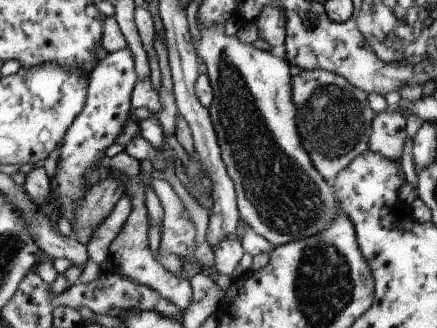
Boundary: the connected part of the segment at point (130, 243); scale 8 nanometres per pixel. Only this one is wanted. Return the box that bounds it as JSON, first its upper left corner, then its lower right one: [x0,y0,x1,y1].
[108,179,191,311]

